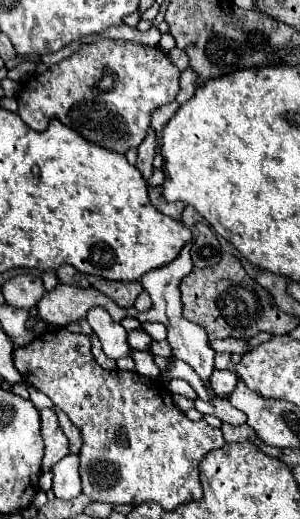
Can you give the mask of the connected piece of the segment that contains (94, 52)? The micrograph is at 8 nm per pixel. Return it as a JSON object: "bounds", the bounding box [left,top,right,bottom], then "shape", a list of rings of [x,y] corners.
{"bounds":[19,38,181,154],"shape":[[[111,38],[81,44],[77,52],[53,64],[49,72],[45,78],[27,84],[27,88],[33,90],[31,94],[19,92],[19,116],[23,122],[41,132],[49,120],[57,118],[85,140],[119,154],[141,146],[143,138],[147,138],[151,112],[175,100],[181,74],[171,58],[157,46]]]}

